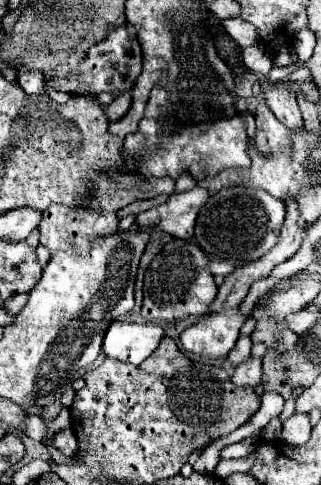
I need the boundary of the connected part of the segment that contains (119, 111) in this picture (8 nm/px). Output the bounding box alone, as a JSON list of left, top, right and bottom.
[105,92,131,122]

